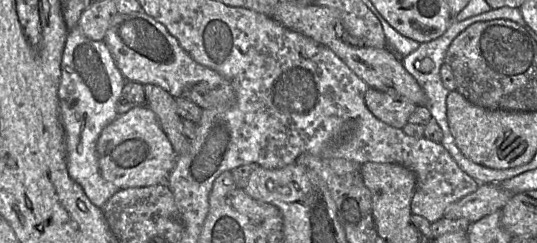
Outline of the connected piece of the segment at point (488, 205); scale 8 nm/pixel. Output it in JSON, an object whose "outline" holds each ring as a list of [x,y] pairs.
{"outline":[[[500,183],[479,184],[477,190],[449,205],[443,217],[447,219],[464,219],[469,223],[500,211],[512,198],[513,194],[503,189]]]}

